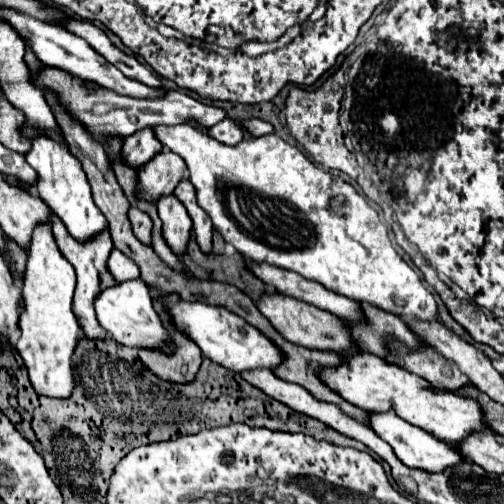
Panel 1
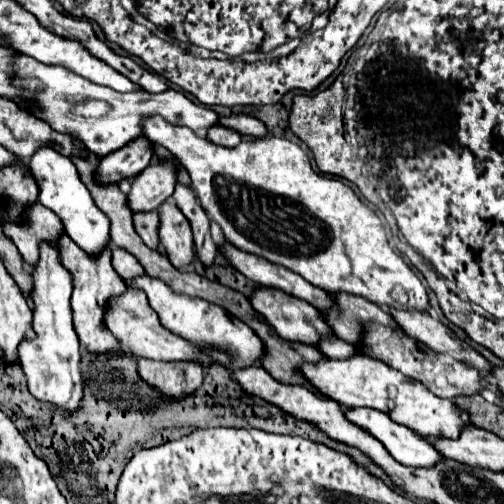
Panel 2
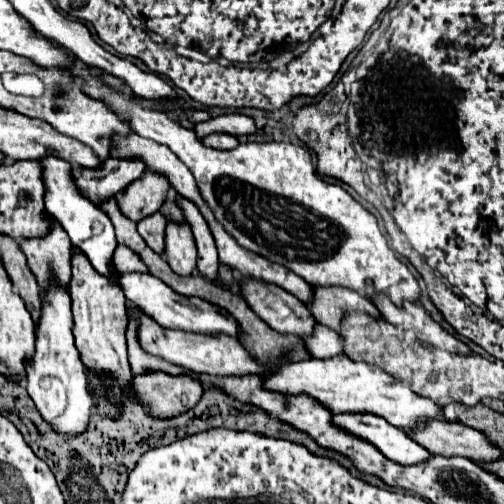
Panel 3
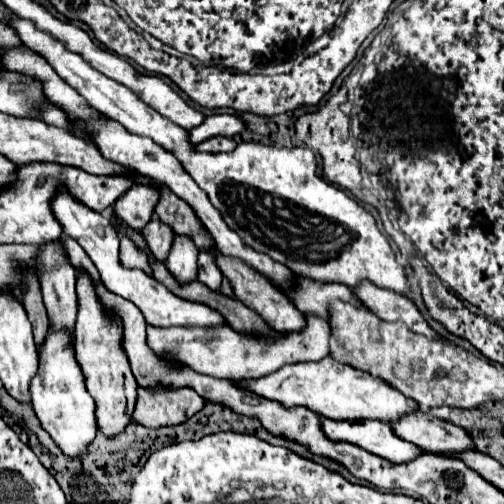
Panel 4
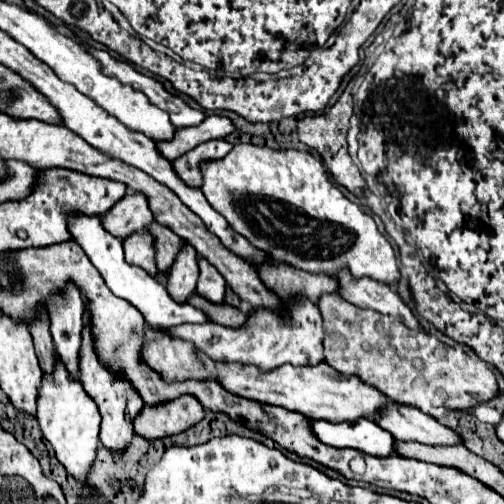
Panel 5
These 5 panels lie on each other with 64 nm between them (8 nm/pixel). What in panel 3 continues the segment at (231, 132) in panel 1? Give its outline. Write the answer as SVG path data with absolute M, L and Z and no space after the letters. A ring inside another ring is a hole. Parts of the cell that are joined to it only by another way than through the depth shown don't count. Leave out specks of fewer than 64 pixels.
M210 134L202 140L202 144L216 150L232 150L238 146L238 140L236 136L230 136L230 134Z

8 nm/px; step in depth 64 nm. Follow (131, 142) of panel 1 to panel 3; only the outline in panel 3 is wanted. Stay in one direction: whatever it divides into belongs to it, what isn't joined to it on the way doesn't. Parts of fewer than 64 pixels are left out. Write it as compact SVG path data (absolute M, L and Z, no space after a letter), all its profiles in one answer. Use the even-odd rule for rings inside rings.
M108 158L98 170L80 170L80 166L72 168L72 176L76 176L76 186L96 206L100 206L106 198L112 198L118 192L126 190L142 174L144 164L140 160Z

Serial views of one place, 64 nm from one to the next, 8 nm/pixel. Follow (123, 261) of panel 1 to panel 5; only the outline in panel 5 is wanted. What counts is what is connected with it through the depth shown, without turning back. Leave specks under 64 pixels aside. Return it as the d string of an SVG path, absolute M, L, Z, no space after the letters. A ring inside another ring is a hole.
M142 230L140 234L132 234L128 236L124 242L124 254L126 254L126 262L144 268L148 274L156 276L158 268L156 268L156 248L154 248L154 238L148 230Z

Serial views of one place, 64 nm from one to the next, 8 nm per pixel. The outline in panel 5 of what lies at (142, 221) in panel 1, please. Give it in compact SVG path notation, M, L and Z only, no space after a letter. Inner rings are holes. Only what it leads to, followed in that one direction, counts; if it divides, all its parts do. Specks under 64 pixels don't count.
M150 224L150 232L154 236L154 246L156 246L156 262L158 262L158 270L162 274L168 274L172 268L172 262L176 260L176 256L180 254L180 248L186 246L186 240L182 240L180 236L172 234L170 228L164 228L160 224Z

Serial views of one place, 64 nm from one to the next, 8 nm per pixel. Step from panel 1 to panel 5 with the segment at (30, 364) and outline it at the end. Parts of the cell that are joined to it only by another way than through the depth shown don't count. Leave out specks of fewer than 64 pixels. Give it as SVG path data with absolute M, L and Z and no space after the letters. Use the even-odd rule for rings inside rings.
M56 358L54 372L44 374L42 378L36 418L42 428L44 438L52 444L56 460L64 466L66 474L76 478L76 482L84 484L88 480L90 468L96 460L96 452L100 446L100 440L98 440L100 412L96 410L96 404L92 402L92 398L84 392L82 384L68 376L60 358Z

